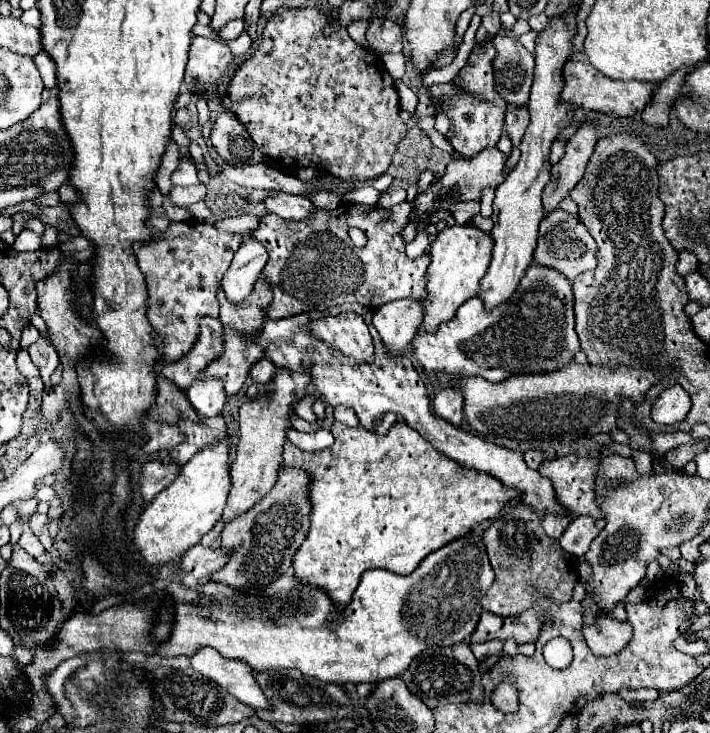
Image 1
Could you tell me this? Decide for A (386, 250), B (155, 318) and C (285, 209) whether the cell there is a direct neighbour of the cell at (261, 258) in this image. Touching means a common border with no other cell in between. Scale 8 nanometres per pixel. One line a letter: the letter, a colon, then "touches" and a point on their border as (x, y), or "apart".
A: touches (265, 249)
B: touches (230, 263)
C: apart

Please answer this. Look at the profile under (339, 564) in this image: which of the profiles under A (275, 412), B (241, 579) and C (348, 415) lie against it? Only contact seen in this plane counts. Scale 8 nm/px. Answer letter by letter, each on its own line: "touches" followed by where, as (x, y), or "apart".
A: touches (282, 452)
B: touches (311, 508)
C: touches (347, 425)

